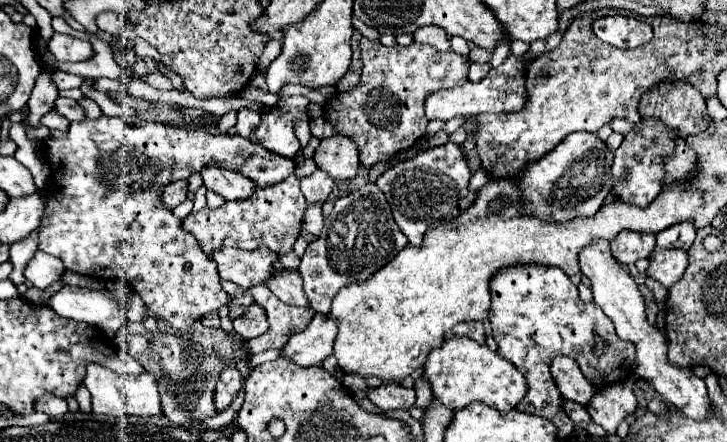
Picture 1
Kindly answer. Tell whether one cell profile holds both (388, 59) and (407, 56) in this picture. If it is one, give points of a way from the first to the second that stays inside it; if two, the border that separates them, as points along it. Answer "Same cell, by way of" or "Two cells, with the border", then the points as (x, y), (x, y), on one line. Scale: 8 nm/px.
Same cell, by way of (396, 68)

